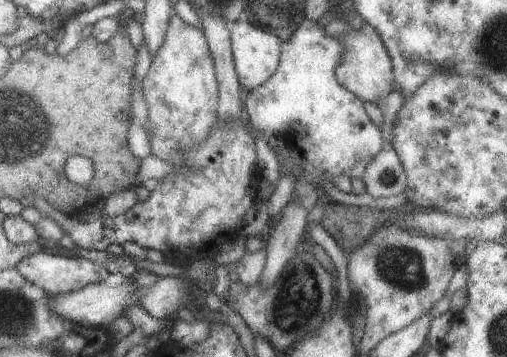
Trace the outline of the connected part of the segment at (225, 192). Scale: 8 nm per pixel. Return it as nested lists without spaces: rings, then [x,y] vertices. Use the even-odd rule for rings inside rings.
[[[216,119],[215,123],[211,125],[211,131],[207,133],[207,137],[201,143],[183,147],[179,151],[181,166],[173,167],[173,171],[159,178],[157,187],[149,192],[149,197],[145,201],[138,201],[123,215],[107,217],[101,214],[94,221],[81,223],[78,214],[66,216],[56,211],[41,197],[31,196],[30,205],[41,218],[48,218],[59,225],[77,248],[106,251],[112,243],[123,246],[126,242],[134,242],[147,250],[159,251],[165,260],[176,263],[192,263],[194,260],[205,258],[212,260],[223,243],[233,242],[238,237],[241,219],[257,203],[256,187],[262,175],[260,174],[261,169],[257,165],[253,140],[253,135],[243,127],[243,122]],[[183,170],[190,170],[191,175],[187,173],[183,175]]]

